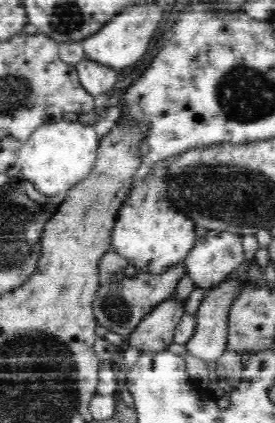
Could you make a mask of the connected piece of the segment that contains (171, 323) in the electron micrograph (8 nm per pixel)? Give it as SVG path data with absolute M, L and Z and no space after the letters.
M174 293L167 301L161 302L147 317L141 319L133 332L127 336L125 344L137 348L139 352L163 352L173 343L177 325L186 313L185 302Z

